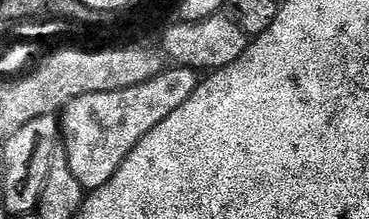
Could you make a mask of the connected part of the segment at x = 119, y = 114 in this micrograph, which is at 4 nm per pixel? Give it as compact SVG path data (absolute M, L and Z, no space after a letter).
M181 66L167 67L156 78L144 82L140 86L132 86L128 90L108 90L100 94L84 94L72 102L68 102L60 113L60 140L66 146L68 154L68 166L72 166L72 174L80 181L80 186L87 190L93 190L104 186L116 174L116 170L128 158L128 154L140 143L147 134L168 114L172 114L198 89L200 76L193 68Z

